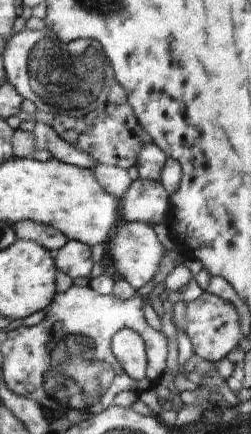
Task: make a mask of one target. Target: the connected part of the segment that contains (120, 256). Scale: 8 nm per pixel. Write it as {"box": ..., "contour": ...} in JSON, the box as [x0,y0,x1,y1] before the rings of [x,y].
{"box":[106,219,166,291],"contour":[[[120,219],[117,220],[117,230],[106,245],[106,252],[112,256],[111,260],[113,260],[115,270],[137,291],[141,286],[153,280],[153,276],[161,268],[161,260],[165,256],[166,249],[159,242],[152,225]]]}

